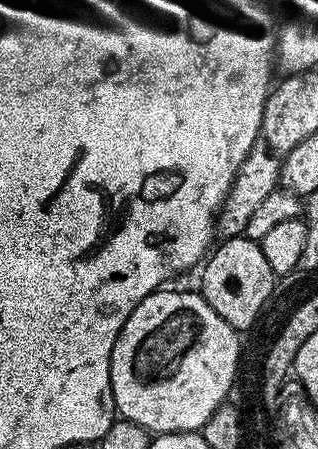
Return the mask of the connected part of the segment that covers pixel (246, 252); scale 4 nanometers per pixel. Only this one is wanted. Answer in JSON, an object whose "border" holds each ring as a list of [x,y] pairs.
{"border":[[[249,235],[232,236],[221,241],[222,245],[205,257],[202,268],[202,297],[235,330],[250,328],[258,320],[266,299],[274,292],[276,277],[264,259],[261,243],[250,239]]]}

